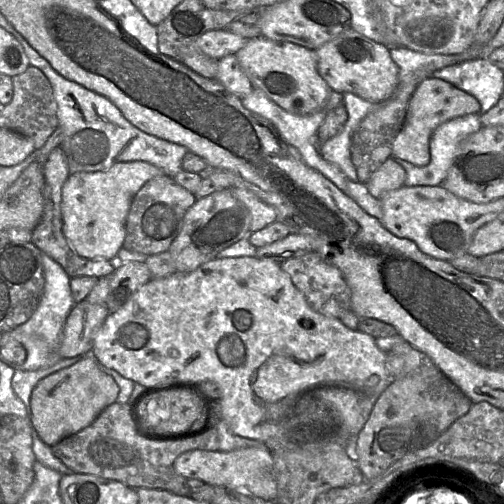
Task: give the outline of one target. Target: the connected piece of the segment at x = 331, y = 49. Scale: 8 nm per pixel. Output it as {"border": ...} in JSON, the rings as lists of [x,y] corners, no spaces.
{"border":[[[349,28],[316,50],[317,70],[334,92],[350,92],[372,103],[385,102],[399,84],[399,69],[389,49]]]}

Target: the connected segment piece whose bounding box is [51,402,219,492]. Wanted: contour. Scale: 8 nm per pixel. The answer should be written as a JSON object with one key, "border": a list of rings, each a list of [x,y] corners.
{"border":[[[115,402],[105,408],[91,425],[64,438],[60,442],[51,446],[51,448],[54,455],[74,473],[92,474],[105,479],[119,481],[134,489],[144,487],[167,491],[181,491],[184,486],[187,486],[189,492],[191,492],[192,489],[187,484],[187,479],[174,470],[173,464],[175,459],[182,453],[190,450],[218,451],[219,438],[217,429],[211,427],[206,433],[185,440],[155,441],[146,439],[138,435],[134,429],[128,403]]]}

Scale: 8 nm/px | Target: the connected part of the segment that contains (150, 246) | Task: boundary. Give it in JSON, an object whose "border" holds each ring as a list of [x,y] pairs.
{"border":[[[160,175],[149,180],[136,193],[131,202],[122,247],[144,255],[168,251],[181,230],[186,211],[196,200],[194,193],[177,184],[172,177]]]}

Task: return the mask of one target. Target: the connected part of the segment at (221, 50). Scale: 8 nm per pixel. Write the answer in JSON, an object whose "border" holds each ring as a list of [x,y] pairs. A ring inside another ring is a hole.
{"border":[[[227,29],[212,30],[204,33],[197,40],[199,48],[207,56],[220,60],[228,54],[235,54],[248,40]]]}

